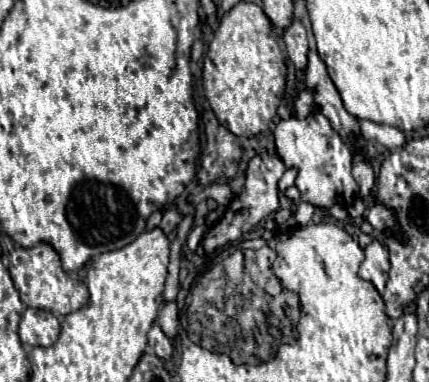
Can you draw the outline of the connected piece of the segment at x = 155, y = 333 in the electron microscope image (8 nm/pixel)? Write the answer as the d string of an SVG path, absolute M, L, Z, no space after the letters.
M157 321L153 323L153 327L151 327L151 331L149 331L149 351L155 353L155 355L157 355L159 359L163 359L163 361L171 359L171 351L173 351L171 341L169 341L169 337L161 331L161 327L157 325Z

